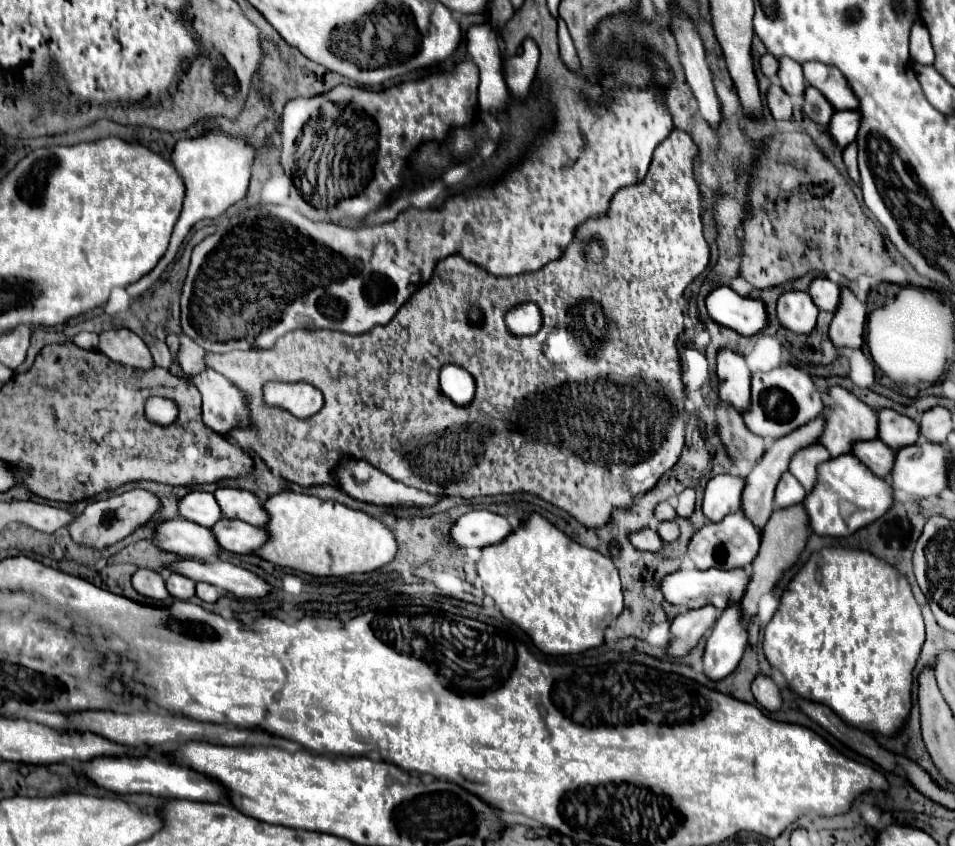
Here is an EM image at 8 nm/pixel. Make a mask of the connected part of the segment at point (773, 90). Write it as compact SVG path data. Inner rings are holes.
M770 85L768 93L766 93L766 103L768 103L768 109L774 119L786 119L786 121L792 119L792 103L782 87Z

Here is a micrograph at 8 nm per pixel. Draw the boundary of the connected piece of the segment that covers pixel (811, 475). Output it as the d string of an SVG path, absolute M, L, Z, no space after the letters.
M820 443L802 447L796 451L796 455L790 461L790 473L800 481L800 485L806 491L810 491L812 485L816 483L816 467L828 459L830 459L830 453Z

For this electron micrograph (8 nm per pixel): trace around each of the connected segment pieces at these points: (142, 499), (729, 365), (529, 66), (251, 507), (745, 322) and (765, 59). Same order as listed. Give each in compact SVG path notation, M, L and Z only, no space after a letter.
M132 489L120 495L112 495L108 499L100 499L100 501L92 501L88 503L88 507L84 509L82 515L78 515L70 525L70 537L76 543L88 545L92 549L106 549L118 541L122 541L124 537L128 537L130 533L134 533L138 527L146 525L148 521L154 519L154 515L158 515L162 509L162 503L158 499L156 493L146 491L146 489Z
M724 347L718 351L718 379L720 397L732 401L738 411L748 409L750 395L750 369L744 355Z
M524 39L522 47L524 47L522 55L514 55L514 57L504 61L506 85L518 99L526 97L526 93L536 77L538 57L540 57L538 45L532 39Z
M224 487L216 489L214 497L220 501L220 509L224 509L224 517L228 519L242 519L252 525L266 525L270 521L264 503L252 491Z
M716 287L706 295L710 319L742 335L754 335L766 325L766 309L760 299L742 297L730 287Z
M766 53L760 57L760 71L766 75L766 77L774 77L776 75L776 69L778 69L778 61L774 55Z

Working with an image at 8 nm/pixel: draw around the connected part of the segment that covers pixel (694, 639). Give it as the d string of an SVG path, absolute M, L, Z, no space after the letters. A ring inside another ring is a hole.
M704 605L700 609L688 609L682 611L670 625L672 629L672 643L668 653L672 657L684 657L692 647L698 645L700 637L706 635L716 623L716 607Z

